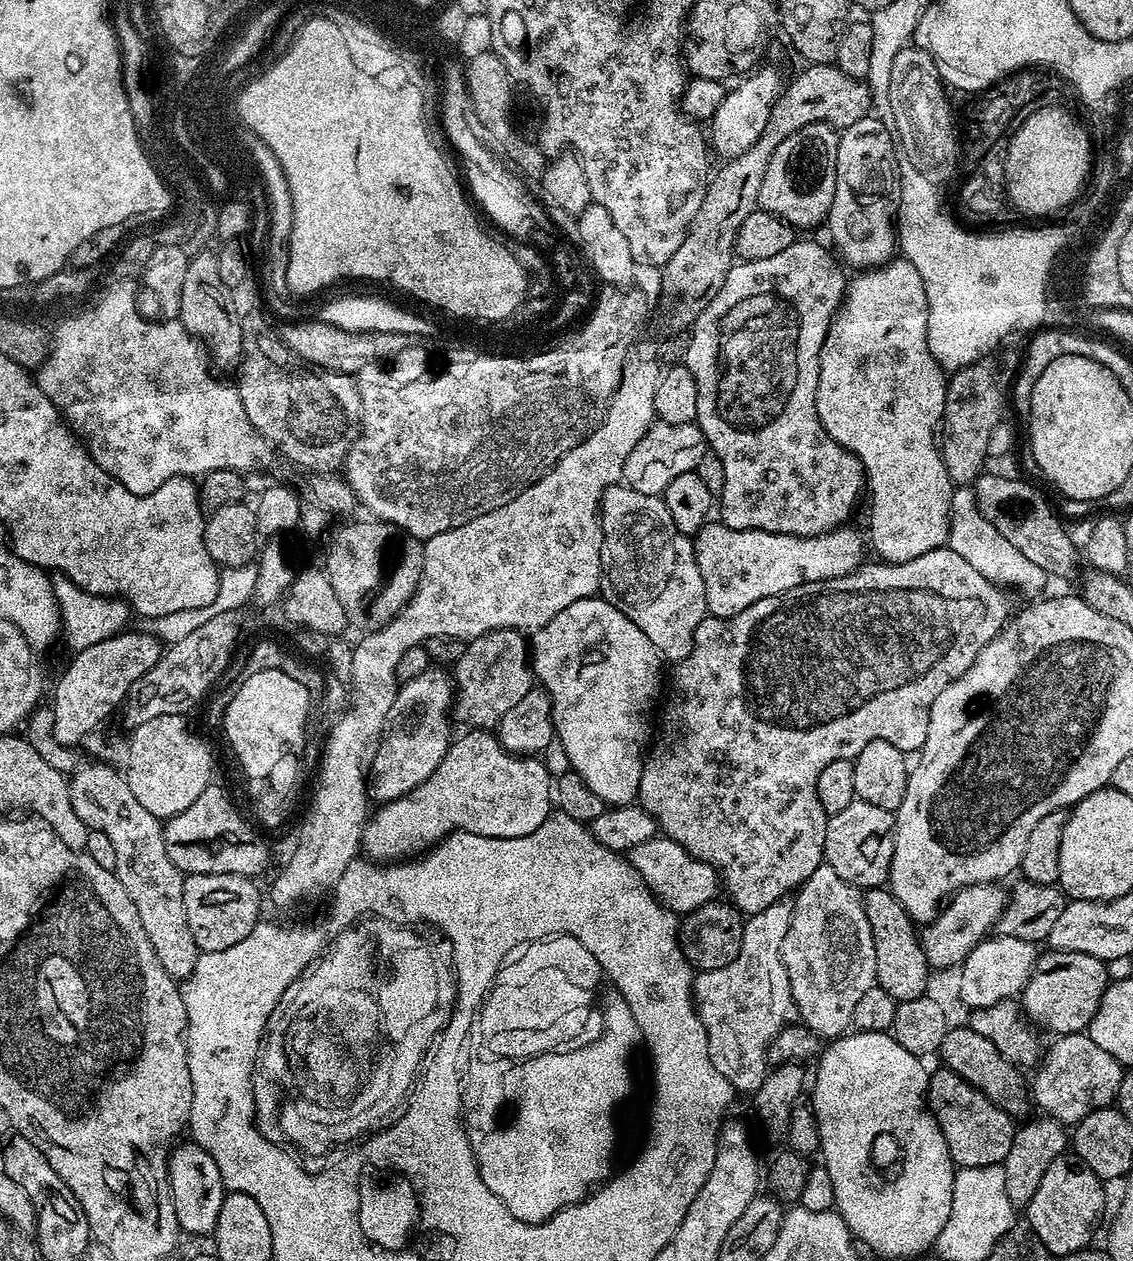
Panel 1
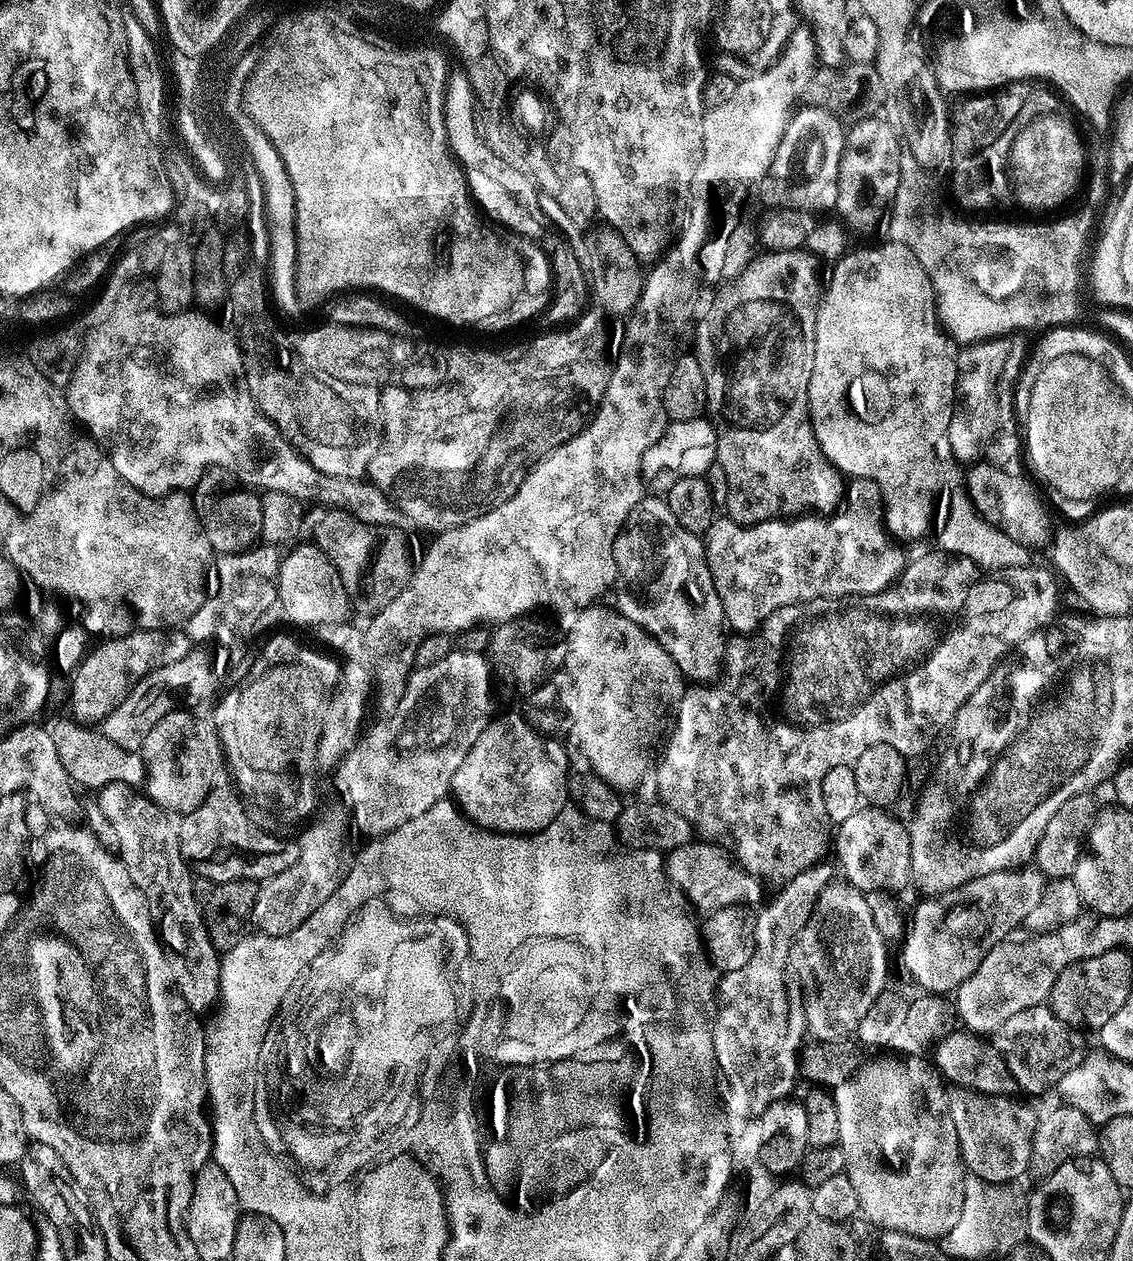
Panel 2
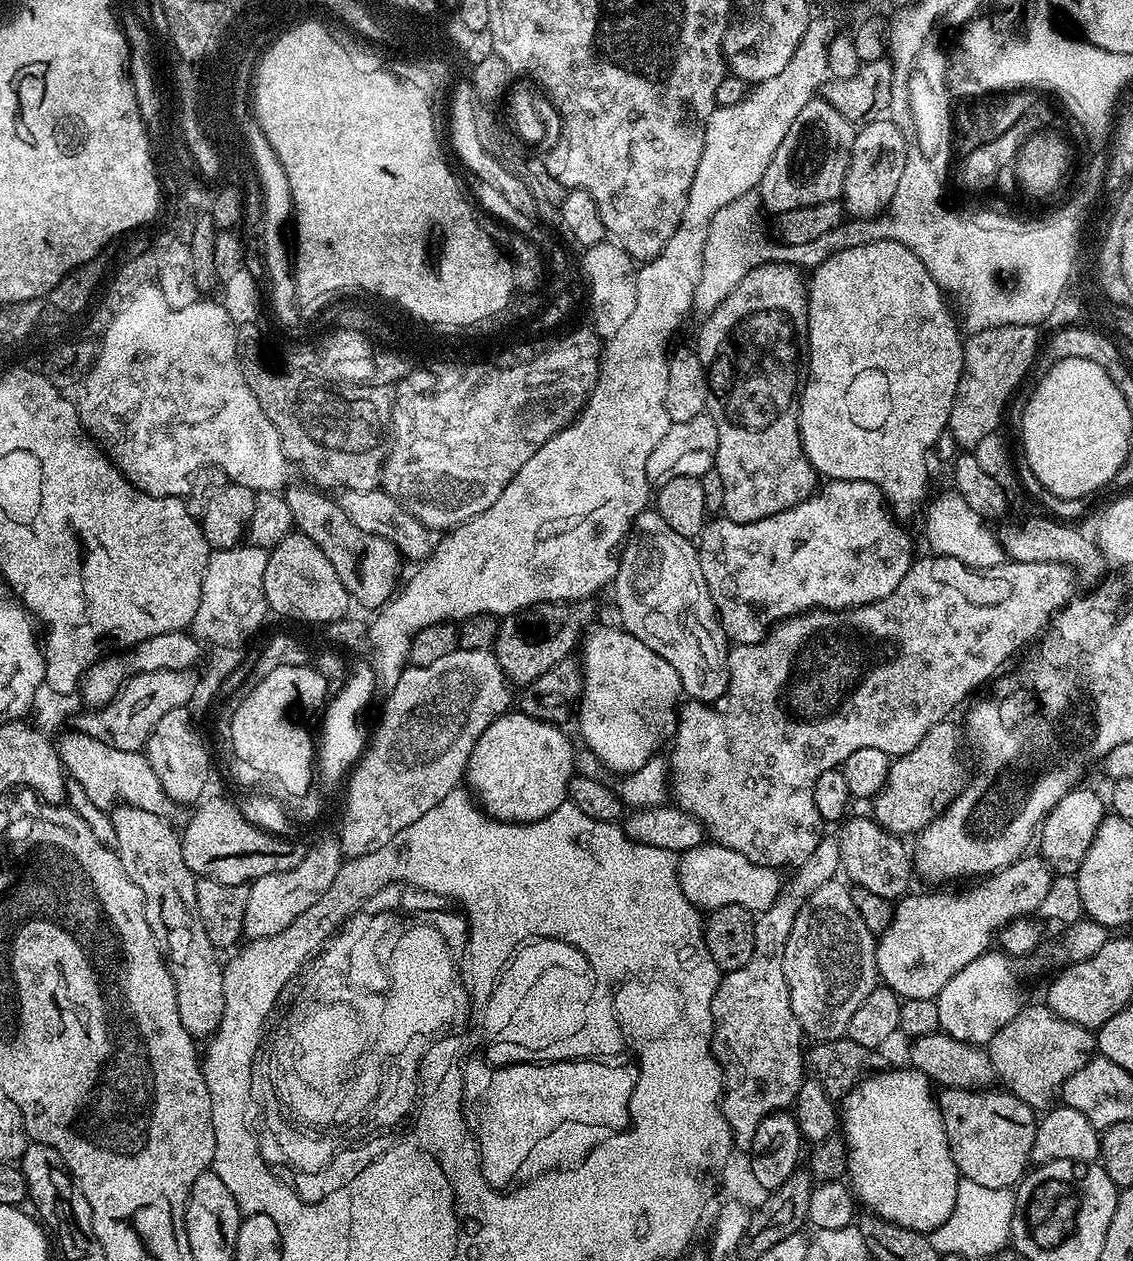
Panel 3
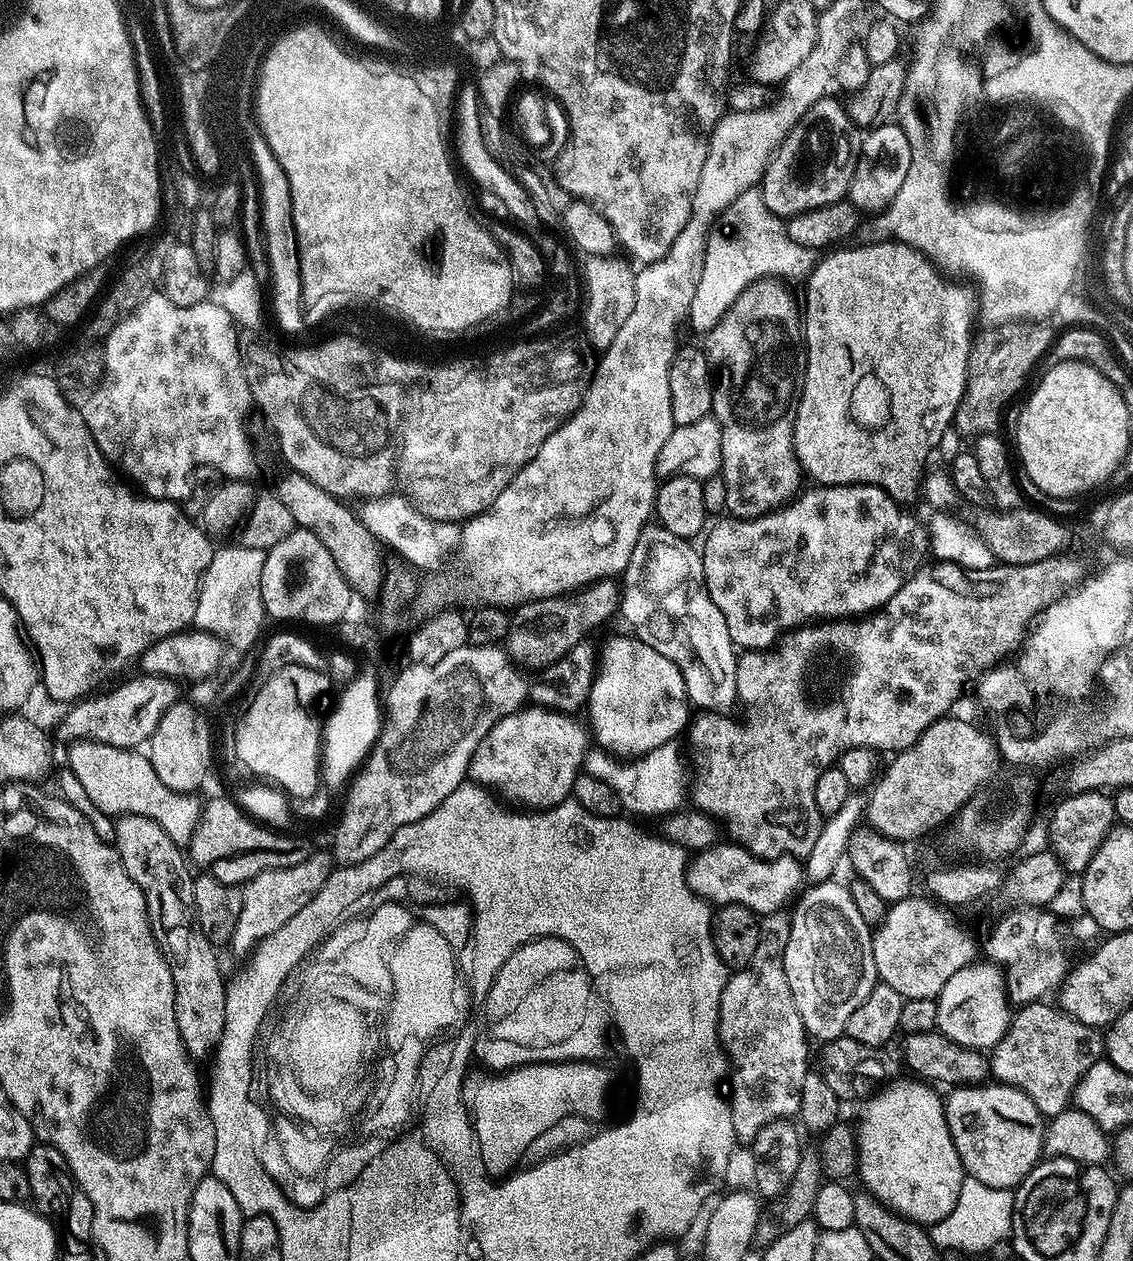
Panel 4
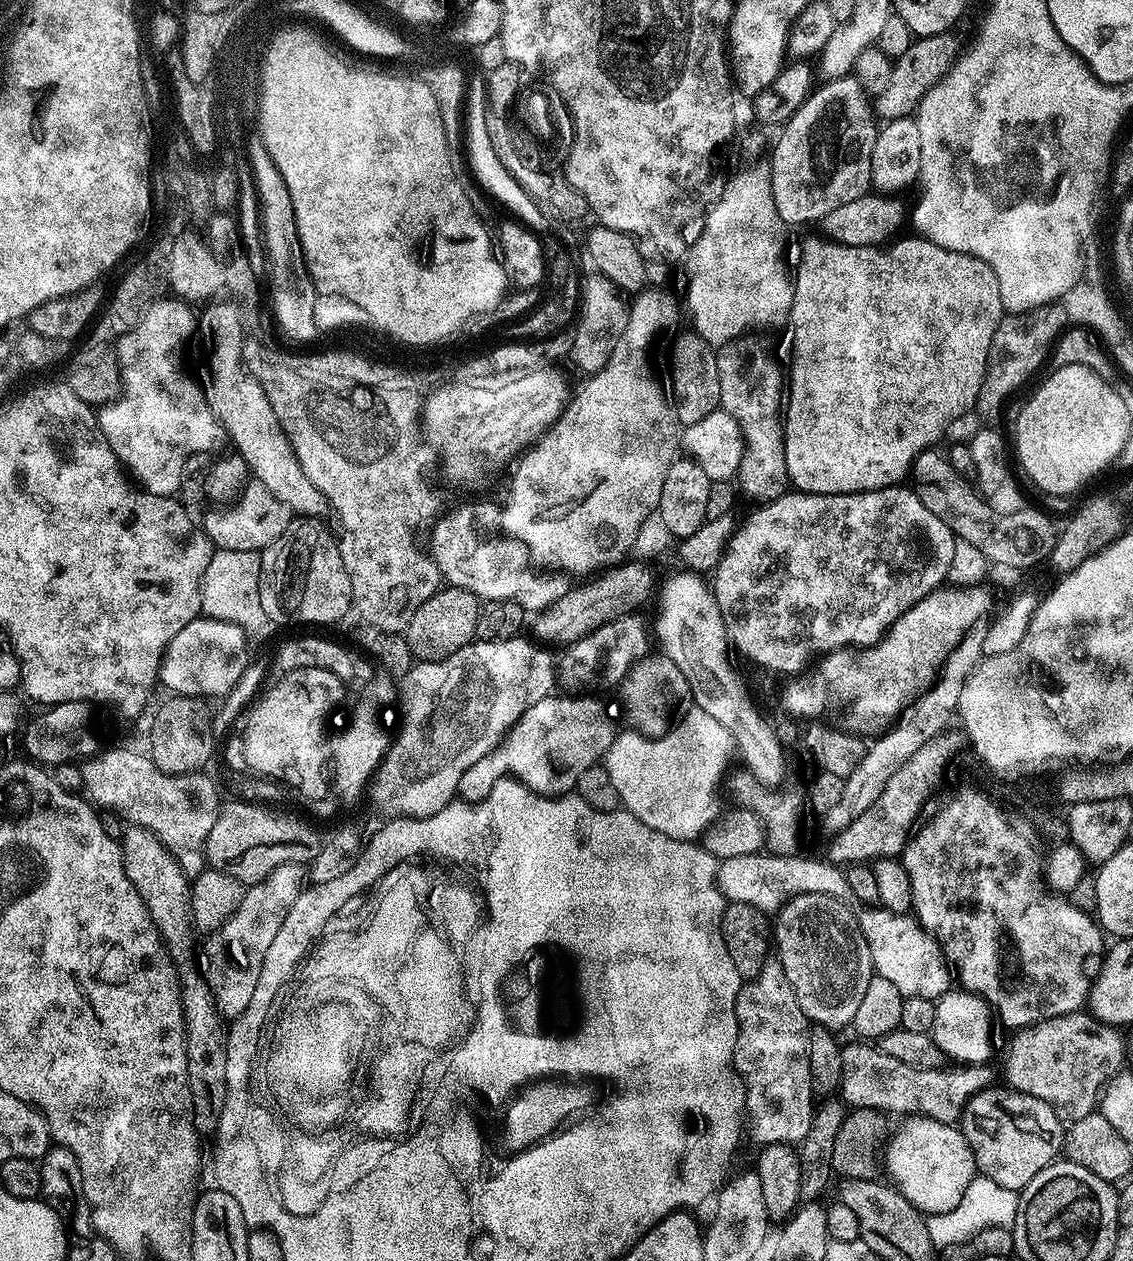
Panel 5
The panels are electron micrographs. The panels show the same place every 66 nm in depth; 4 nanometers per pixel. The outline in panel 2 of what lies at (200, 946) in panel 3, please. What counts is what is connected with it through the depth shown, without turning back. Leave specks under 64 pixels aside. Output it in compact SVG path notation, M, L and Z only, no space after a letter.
M107 784L95 793L96 804L100 807L100 816L108 823L116 844L120 847L118 859L124 863L134 886L144 895L148 903L148 910L157 937L168 957L168 965L172 971L172 983L177 992L183 998L189 1009L200 1010L214 1000L214 993L218 988L220 976L220 960L216 947L208 937L205 921L202 919L202 910L196 906L196 900L192 897L193 873L190 871L184 859L180 857L180 841L177 829L171 824L164 810L157 807L152 800L145 795L136 793L137 789L130 784Z

